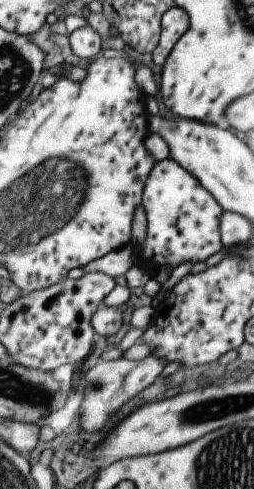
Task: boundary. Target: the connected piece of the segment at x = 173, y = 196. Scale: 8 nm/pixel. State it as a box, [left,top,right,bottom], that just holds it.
[134,158,223,271]

